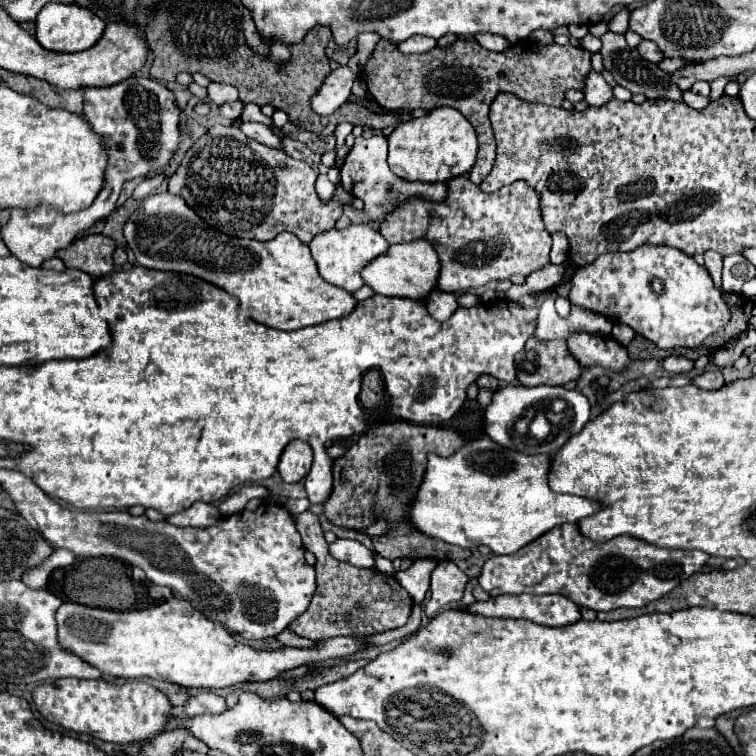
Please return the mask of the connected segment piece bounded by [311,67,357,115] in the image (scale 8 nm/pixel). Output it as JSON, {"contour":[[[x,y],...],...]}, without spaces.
{"contour":[[[339,67],[335,69],[319,89],[319,93],[311,99],[313,111],[319,115],[331,115],[337,111],[349,97],[351,97],[351,87],[355,81],[355,73],[349,67]]]}

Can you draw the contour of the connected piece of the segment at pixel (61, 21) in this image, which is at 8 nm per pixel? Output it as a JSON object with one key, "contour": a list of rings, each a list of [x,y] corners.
{"contour":[[[47,3],[39,15],[37,15],[37,41],[49,49],[49,51],[57,51],[57,53],[79,53],[85,51],[89,47],[93,47],[103,31],[105,31],[105,21],[101,21],[93,11],[79,7],[75,3],[67,5],[67,3]]]}

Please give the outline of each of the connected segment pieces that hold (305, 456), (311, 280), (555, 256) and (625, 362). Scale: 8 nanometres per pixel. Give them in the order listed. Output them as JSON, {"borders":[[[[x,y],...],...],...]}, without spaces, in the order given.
{"borders":[[[[293,439],[293,443],[289,443],[289,447],[285,447],[285,451],[281,453],[277,469],[285,483],[297,483],[307,477],[311,463],[313,463],[311,447],[301,439]]],[[[155,193],[155,195],[149,195],[145,201],[141,201],[139,209],[125,223],[125,241],[129,249],[135,253],[135,259],[139,265],[147,269],[185,273],[185,275],[205,279],[207,283],[213,283],[215,287],[221,287],[223,291],[233,295],[241,305],[247,305],[249,317],[253,321],[273,329],[295,331],[295,329],[311,327],[317,323],[325,323],[329,319],[345,317],[357,305],[351,293],[321,279],[309,247],[305,243],[301,245],[301,241],[295,235],[279,233],[275,239],[265,243],[255,239],[229,237],[213,227],[207,227],[207,223],[181,197],[171,193]]],[[[563,233],[553,235],[553,249],[551,249],[551,263],[563,263],[567,259],[569,251],[569,241],[565,239]]],[[[583,331],[573,333],[567,339],[567,349],[583,369],[603,367],[611,371],[623,371],[631,363],[627,347],[623,347],[611,335],[605,337],[605,335],[583,333]]]]}

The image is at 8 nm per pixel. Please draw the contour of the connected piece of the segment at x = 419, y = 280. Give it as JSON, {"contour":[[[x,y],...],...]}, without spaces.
{"contour":[[[423,239],[391,245],[389,251],[385,251],[385,255],[379,255],[377,259],[373,259],[373,263],[369,263],[369,267],[361,269],[361,277],[365,279],[365,285],[369,285],[375,293],[415,299],[415,301],[423,301],[429,295],[429,291],[433,291],[437,275],[439,275],[437,253],[429,245],[429,241]]]}

